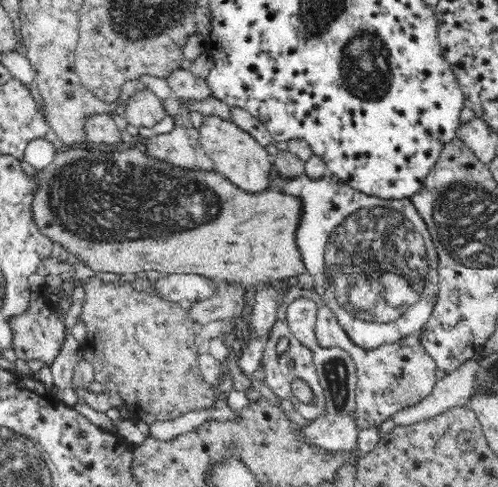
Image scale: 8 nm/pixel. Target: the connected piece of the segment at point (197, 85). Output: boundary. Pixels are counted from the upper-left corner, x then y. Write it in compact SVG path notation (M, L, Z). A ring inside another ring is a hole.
M176 69L167 77L172 95L184 101L201 101L213 96L206 79L198 78L189 69Z

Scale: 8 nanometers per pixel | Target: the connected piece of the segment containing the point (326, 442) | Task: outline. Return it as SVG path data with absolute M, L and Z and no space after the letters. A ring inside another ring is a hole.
M319 347L313 352L313 360L320 378L320 385L324 390L325 410L315 418L309 426L299 430L301 438L310 445L324 448L328 451L356 452L358 448L357 436L357 367L348 352L337 348Z

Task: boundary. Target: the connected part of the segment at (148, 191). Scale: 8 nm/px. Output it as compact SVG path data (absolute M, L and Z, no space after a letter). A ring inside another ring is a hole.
M80 145L80 148L58 153L54 160L36 177L39 178L39 183L35 188L35 197L31 206L38 228L42 231L42 234L77 255L84 265L96 272L114 272L114 274L120 275L132 272L132 274L142 275L147 270L158 270L161 274L167 275L201 274L219 283L234 282L242 283L245 286L261 286L275 280L285 280L292 278L292 276L304 275L307 272L296 240L296 231L303 213L303 202L299 199L299 196L280 192L274 188L268 188L259 193L249 193L238 188L226 177L215 171L188 170L154 159L145 153L142 146L127 150L120 149L120 152L116 151L111 154L98 150L88 151L88 147L84 146L84 149L82 149L82 145Z

